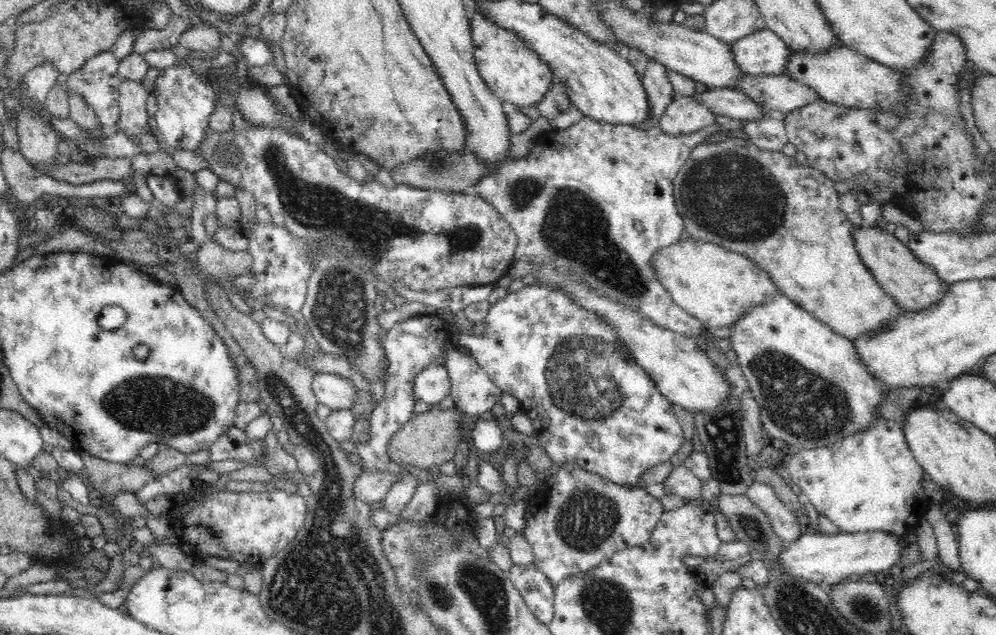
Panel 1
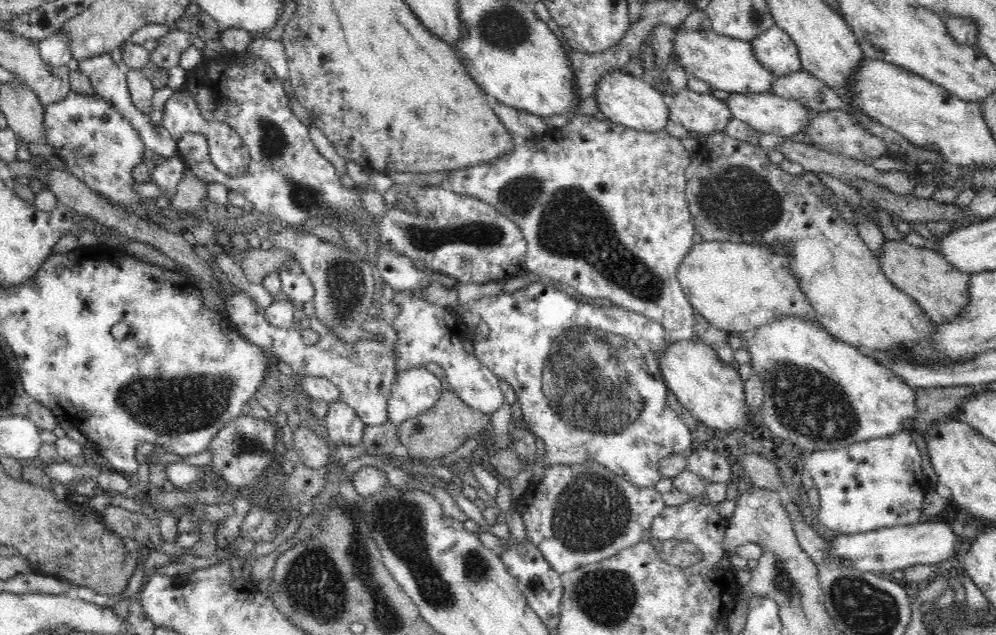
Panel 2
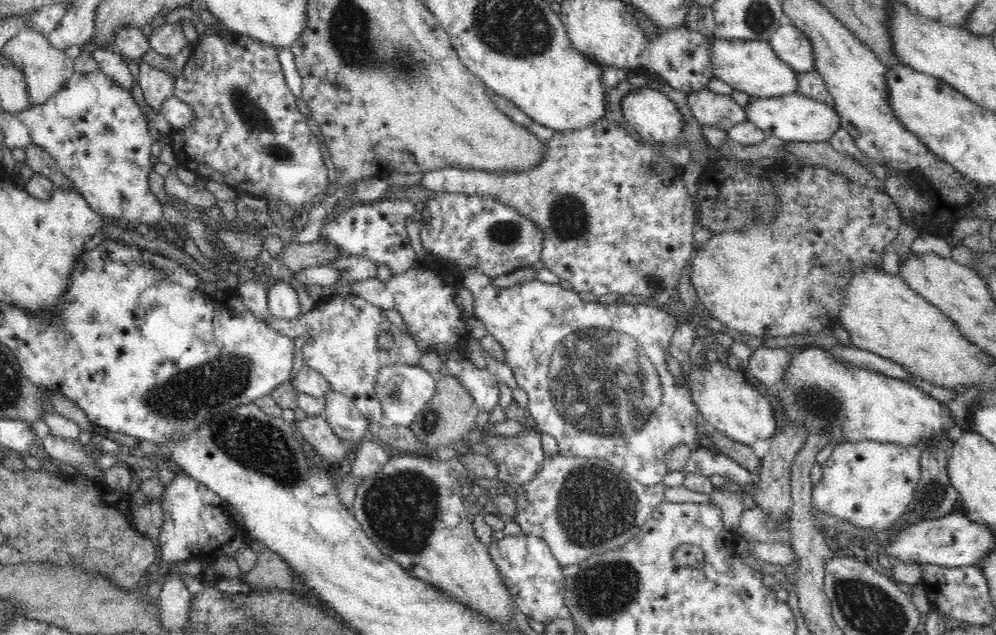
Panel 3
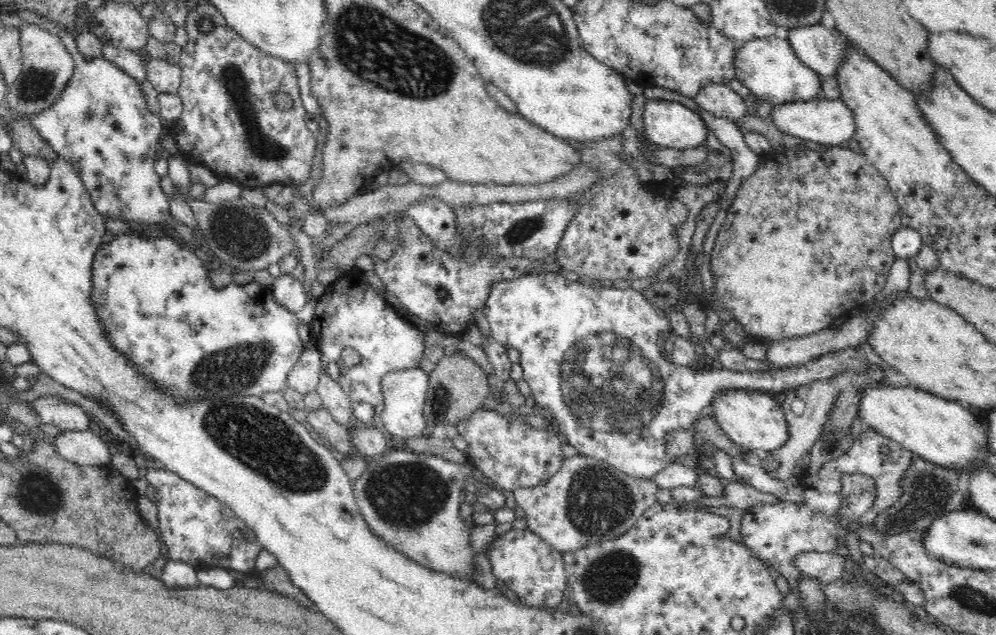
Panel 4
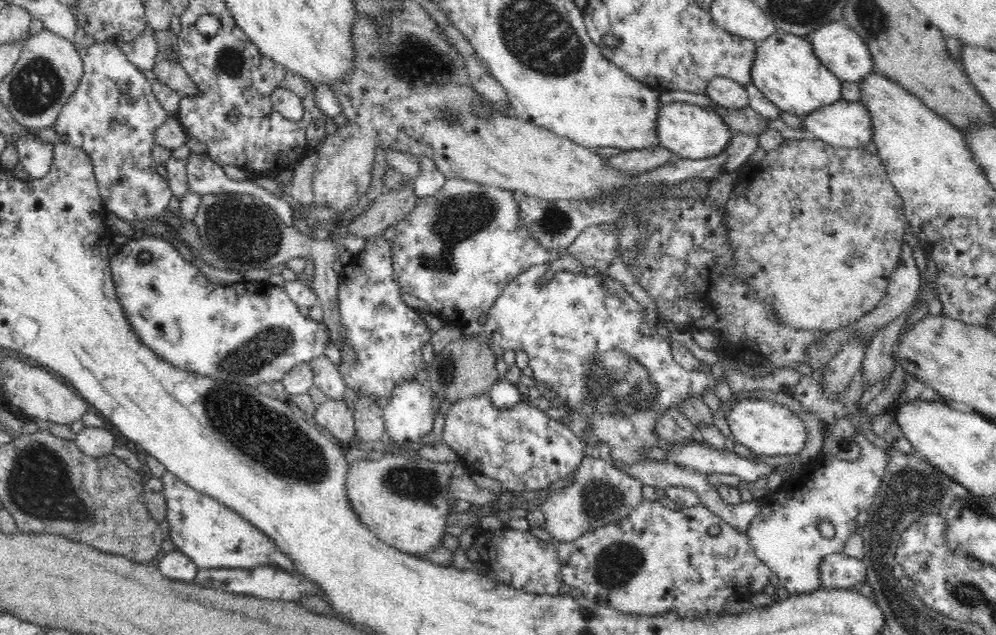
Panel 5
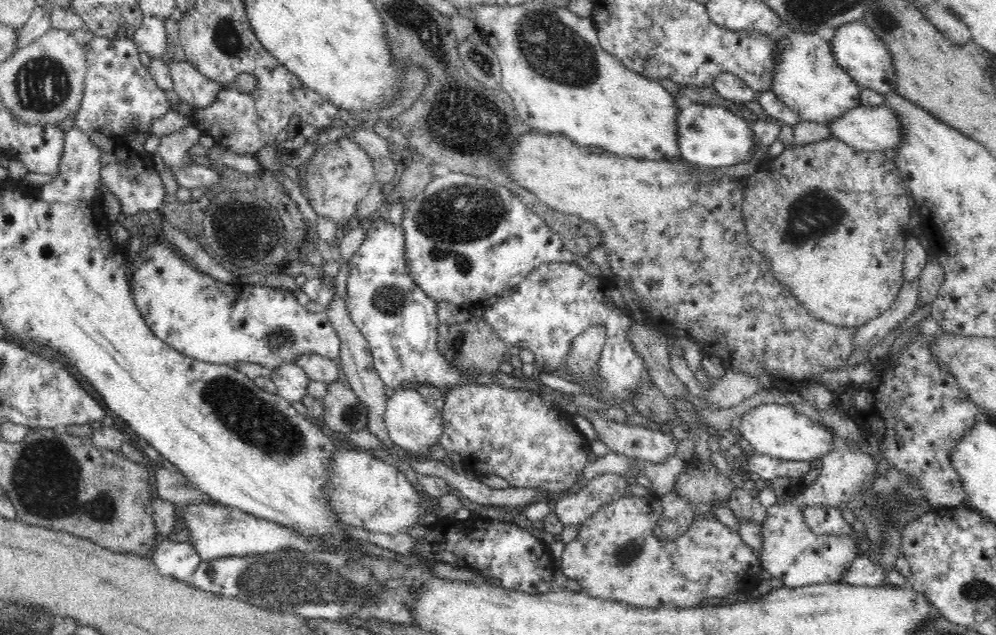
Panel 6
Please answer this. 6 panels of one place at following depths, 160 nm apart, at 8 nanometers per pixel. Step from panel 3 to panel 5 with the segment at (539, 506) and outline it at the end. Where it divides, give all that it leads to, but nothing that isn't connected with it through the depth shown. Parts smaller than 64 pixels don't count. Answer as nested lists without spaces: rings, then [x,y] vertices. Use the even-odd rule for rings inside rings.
[[[586,455],[572,475],[575,477],[571,485],[547,492],[540,499],[539,508],[546,523],[543,529],[556,542],[574,542],[586,532],[592,532],[604,524],[620,522],[645,499],[642,495],[643,484],[638,478],[602,458]]]

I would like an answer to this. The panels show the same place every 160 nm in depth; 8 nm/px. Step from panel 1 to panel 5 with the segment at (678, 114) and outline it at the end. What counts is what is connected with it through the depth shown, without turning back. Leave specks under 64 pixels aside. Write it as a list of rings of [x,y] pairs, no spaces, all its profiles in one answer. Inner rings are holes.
[[[724,76],[712,77],[708,82],[705,94],[718,107],[730,111],[749,107],[748,95],[744,86]]]

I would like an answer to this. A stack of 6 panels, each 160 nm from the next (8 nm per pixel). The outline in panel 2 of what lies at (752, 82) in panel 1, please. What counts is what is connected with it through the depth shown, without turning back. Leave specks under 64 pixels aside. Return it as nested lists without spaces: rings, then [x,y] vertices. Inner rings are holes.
[[[804,70],[776,76],[769,92],[786,100],[797,100],[812,112],[849,110],[847,102],[836,89]]]

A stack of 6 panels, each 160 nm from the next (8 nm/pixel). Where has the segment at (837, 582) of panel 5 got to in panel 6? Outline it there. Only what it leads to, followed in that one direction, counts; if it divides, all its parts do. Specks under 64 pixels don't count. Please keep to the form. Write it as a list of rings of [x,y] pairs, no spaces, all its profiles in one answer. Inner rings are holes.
[[[858,554],[849,564],[849,569],[844,570],[840,577],[840,582],[851,586],[869,585],[878,587],[883,586],[886,581],[888,581],[888,576],[882,566],[861,554]]]

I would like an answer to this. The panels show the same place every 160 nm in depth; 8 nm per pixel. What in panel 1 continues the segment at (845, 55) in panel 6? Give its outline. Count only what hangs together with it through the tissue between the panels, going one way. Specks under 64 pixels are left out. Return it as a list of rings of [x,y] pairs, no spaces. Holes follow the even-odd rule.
[[[768,28],[731,43],[732,56],[746,75],[785,74],[789,46]]]

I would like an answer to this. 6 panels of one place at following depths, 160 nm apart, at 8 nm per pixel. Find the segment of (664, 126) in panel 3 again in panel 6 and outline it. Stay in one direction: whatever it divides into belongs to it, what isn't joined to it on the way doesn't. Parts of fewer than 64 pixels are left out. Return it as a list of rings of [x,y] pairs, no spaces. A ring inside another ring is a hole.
[[[691,103],[686,108],[678,109],[677,143],[681,159],[700,166],[724,168],[745,162],[756,148],[751,123],[733,112],[731,106],[717,106]]]

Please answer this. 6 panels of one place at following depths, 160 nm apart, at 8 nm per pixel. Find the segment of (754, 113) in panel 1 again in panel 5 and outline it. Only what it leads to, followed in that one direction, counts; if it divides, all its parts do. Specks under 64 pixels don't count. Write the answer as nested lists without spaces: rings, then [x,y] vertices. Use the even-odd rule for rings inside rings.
[[[840,99],[802,119],[802,128],[814,139],[842,148],[866,147],[871,142],[871,120],[866,106]]]

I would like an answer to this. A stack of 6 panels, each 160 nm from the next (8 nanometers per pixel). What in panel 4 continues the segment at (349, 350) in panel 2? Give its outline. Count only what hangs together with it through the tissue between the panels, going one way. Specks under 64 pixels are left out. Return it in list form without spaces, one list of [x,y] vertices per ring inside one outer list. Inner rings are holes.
[[[358,269],[348,274],[346,282],[349,281],[349,286],[346,291],[344,280],[330,284],[317,300],[314,322],[309,327],[312,330],[311,337],[316,338],[316,349],[322,355],[321,373],[327,370],[330,362],[336,362],[340,369],[336,383],[340,384],[354,406],[367,402],[373,406],[375,415],[381,416],[384,410],[382,378],[388,372],[418,367],[424,357],[426,344],[416,324],[400,315],[399,310],[388,303],[367,279]],[[346,348],[360,353],[362,359],[358,364],[347,366],[344,363],[342,352]]]

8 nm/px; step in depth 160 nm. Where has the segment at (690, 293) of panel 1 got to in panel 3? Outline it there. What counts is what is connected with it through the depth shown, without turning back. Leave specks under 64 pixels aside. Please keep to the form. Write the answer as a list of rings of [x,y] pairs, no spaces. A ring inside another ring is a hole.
[[[777,161],[774,165],[763,171],[766,177],[770,179],[772,187],[774,187],[774,195],[778,195],[780,203],[774,211],[776,211],[776,218],[774,222],[760,222],[754,224],[746,230],[736,230],[730,232],[722,232],[722,234],[714,234],[711,238],[698,248],[695,255],[691,258],[691,265],[689,270],[689,280],[696,289],[699,301],[703,304],[704,310],[710,317],[720,321],[724,326],[730,330],[735,330],[740,333],[746,333],[754,337],[768,339],[771,337],[790,337],[797,334],[814,335],[824,328],[834,329],[838,327],[838,312],[843,309],[843,292],[849,285],[851,279],[851,272],[854,267],[858,265],[868,265],[874,269],[881,268],[881,258],[885,248],[891,245],[892,240],[898,234],[898,227],[902,224],[903,218],[896,202],[885,192],[874,190],[869,186],[862,186],[857,182],[848,180],[843,174],[828,170],[827,168],[820,168],[819,166],[804,165],[800,162],[785,162]]]

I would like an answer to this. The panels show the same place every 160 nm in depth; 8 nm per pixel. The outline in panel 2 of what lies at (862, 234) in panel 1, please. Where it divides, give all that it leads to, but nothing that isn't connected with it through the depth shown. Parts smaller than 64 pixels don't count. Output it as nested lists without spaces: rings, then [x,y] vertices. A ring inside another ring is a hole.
[[[886,239],[883,242],[883,247],[877,259],[886,278],[898,288],[898,290],[911,296],[918,303],[918,307],[922,309],[922,313],[926,314],[932,323],[944,324],[944,322],[950,322],[950,320],[958,318],[962,310],[966,308],[969,301],[968,281],[972,274],[966,274],[961,270],[957,270],[957,268],[952,266],[940,253],[930,250],[925,246],[914,246],[906,240],[896,241]]]

